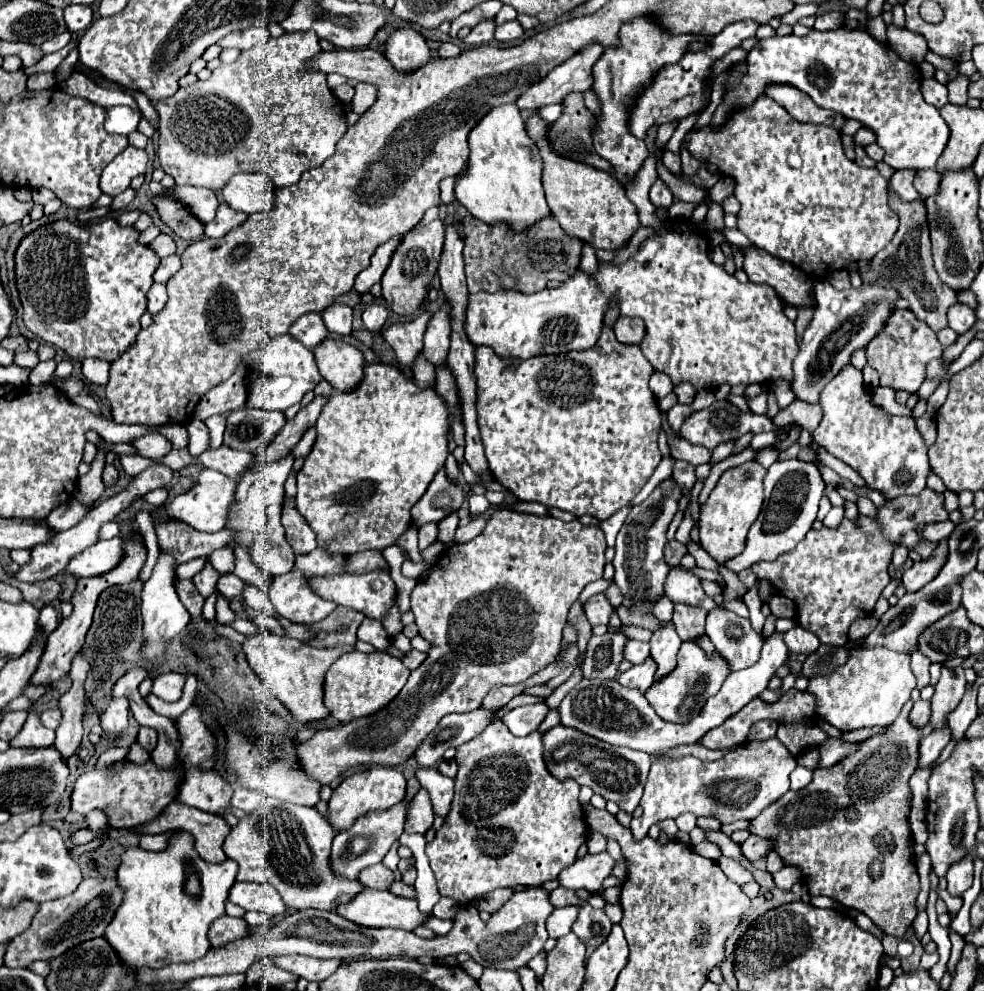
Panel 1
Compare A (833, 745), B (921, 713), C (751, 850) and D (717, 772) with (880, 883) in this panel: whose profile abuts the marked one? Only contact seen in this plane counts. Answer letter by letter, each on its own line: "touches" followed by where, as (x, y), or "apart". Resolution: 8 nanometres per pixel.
A: touches (842, 759)
B: touches (911, 723)
C: touches (765, 836)
D: touches (770, 804)

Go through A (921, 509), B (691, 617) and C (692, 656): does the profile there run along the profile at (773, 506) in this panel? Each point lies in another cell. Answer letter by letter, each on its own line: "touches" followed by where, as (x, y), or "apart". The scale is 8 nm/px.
A: touches (784, 552)
B: apart
C: apart

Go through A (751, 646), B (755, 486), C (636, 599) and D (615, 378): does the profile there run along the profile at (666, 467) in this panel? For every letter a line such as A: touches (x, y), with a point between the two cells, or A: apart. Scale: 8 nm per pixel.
A: apart
B: apart
C: touches (652, 491)
D: touches (646, 482)

